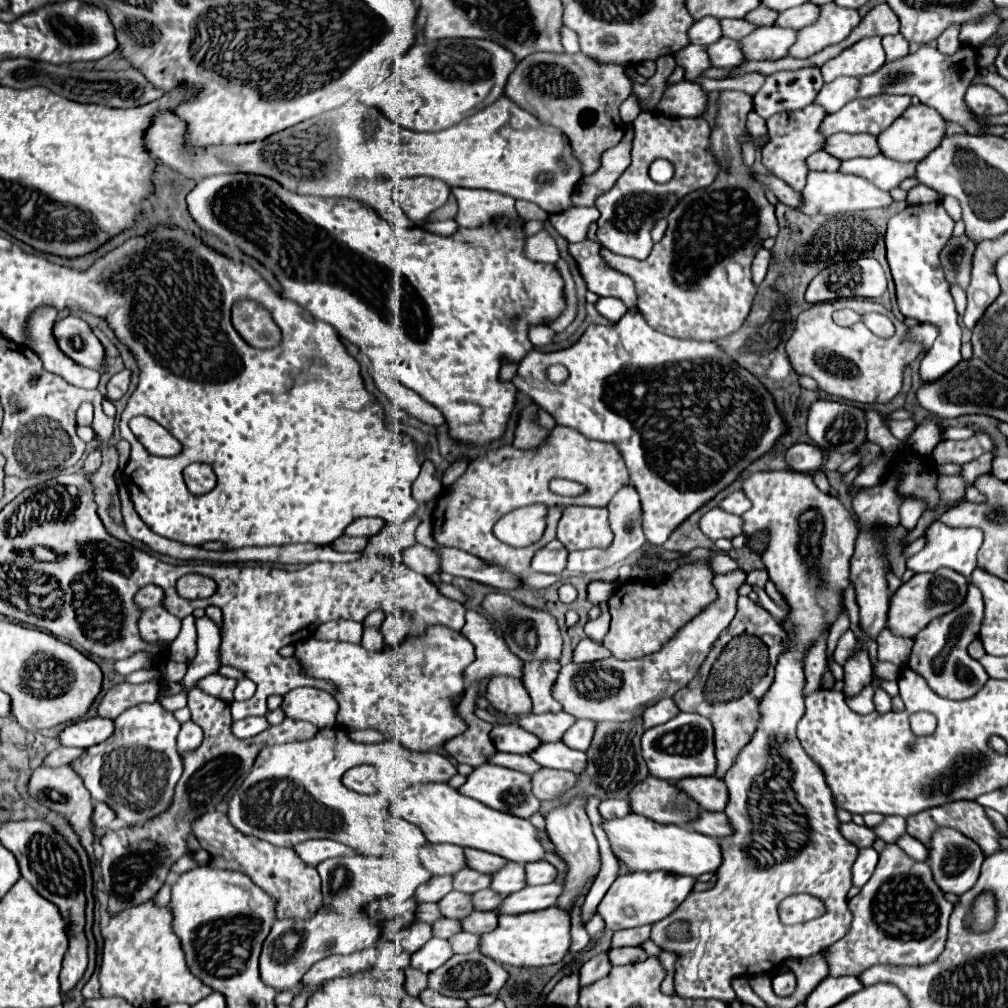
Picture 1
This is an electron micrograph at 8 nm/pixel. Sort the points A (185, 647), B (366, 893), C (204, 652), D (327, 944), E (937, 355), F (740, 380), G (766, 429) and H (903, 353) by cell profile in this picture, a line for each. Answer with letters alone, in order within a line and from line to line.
A
B D
C
E
F G
H

